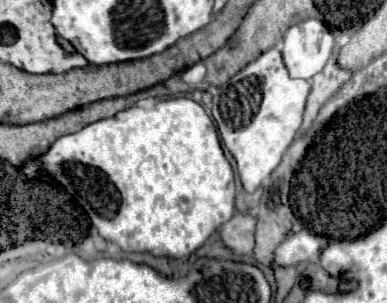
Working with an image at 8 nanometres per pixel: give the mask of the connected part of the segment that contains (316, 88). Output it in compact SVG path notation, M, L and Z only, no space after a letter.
M335 49L333 59L325 65L325 69L311 79L311 95L309 95L309 99L307 99L305 117L303 117L303 127L301 127L299 135L311 131L313 121L317 119L319 109L321 109L321 107L347 83L347 79L351 77L351 73L345 71L345 69L341 69L335 59L337 59L337 49Z

